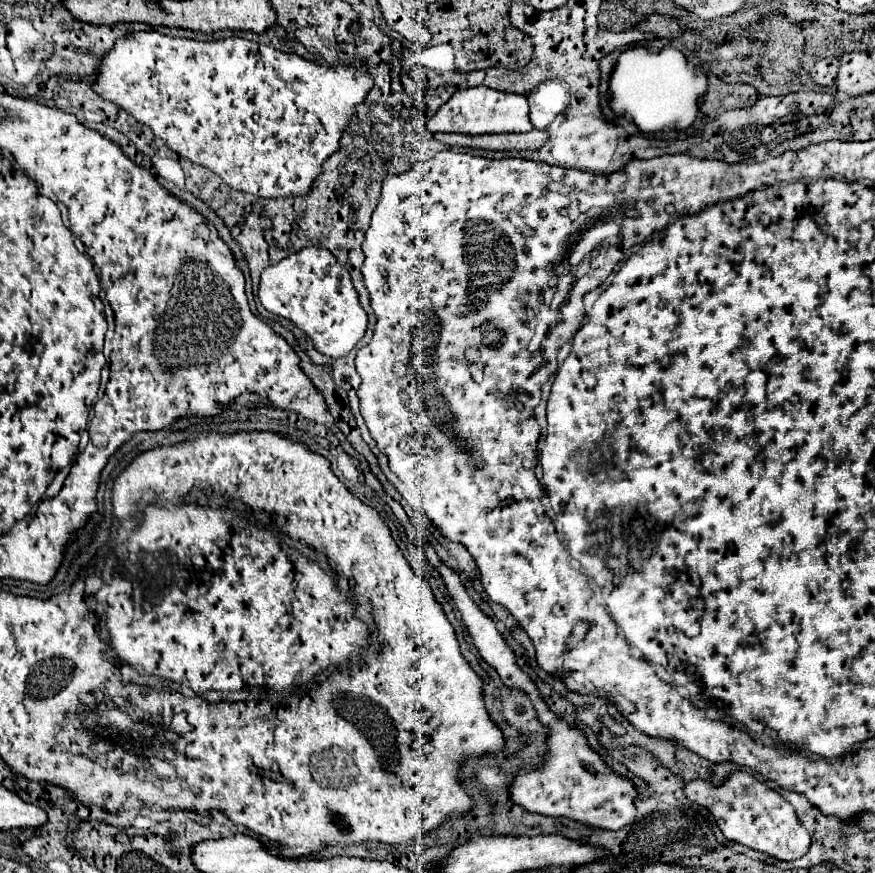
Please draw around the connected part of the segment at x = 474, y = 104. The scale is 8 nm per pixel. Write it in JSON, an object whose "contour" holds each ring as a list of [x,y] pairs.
{"contour":[[[486,86],[468,90],[456,90],[452,98],[438,108],[428,120],[430,132],[458,132],[458,134],[500,134],[500,132],[530,132],[532,122],[528,118],[528,100],[522,94],[498,92]]]}

